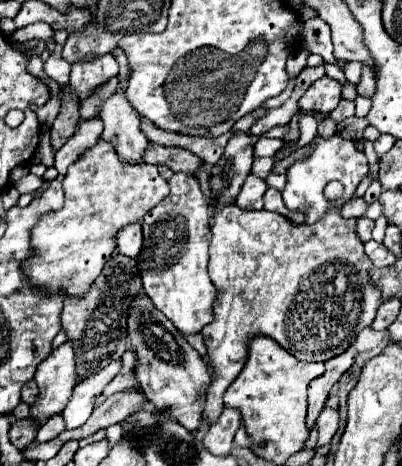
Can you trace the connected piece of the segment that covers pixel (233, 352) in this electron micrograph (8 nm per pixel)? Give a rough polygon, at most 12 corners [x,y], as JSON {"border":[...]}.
{"border":[[214,214],[202,420],[254,336],[342,354],[382,302],[356,220]]}

